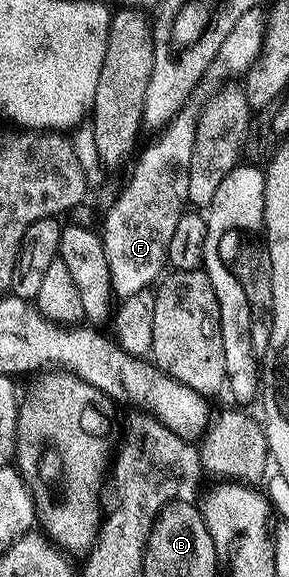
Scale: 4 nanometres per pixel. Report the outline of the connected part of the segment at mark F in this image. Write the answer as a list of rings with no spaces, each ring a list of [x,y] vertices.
[[[187,110],[180,112],[156,135],[159,137],[140,156],[119,201],[104,220],[102,217],[101,235],[116,297],[135,294],[154,285],[167,264],[167,247],[173,230],[189,208],[189,162],[193,158],[195,141],[195,116],[189,113]]]

